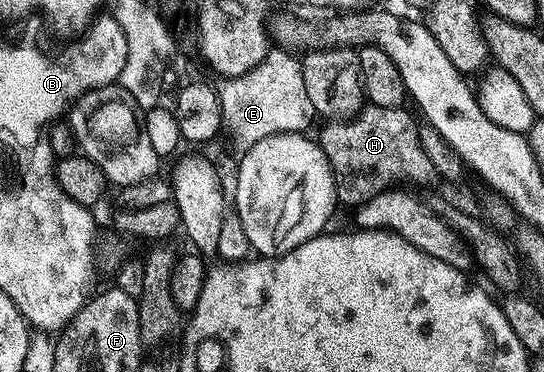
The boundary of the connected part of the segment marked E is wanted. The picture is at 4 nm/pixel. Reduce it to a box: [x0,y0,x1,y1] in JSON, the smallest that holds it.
[219,50,316,154]

